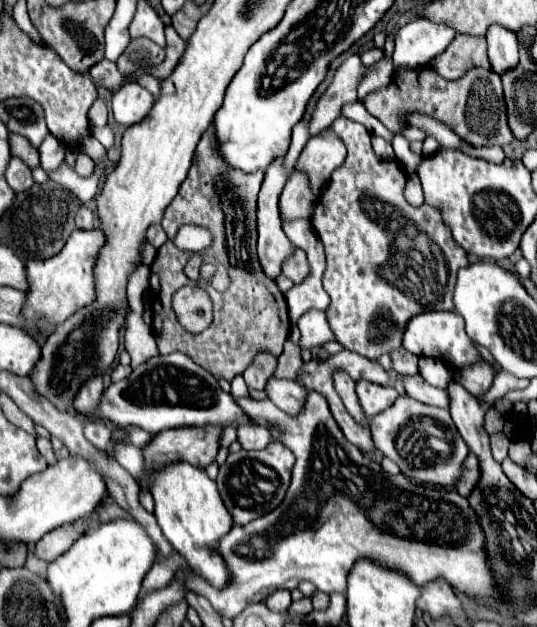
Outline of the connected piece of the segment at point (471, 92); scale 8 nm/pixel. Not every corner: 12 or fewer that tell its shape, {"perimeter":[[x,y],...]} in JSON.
{"perimeter":[[470,69],[394,75],[366,96],[392,133],[426,113],[474,147],[508,145],[502,81]]}

